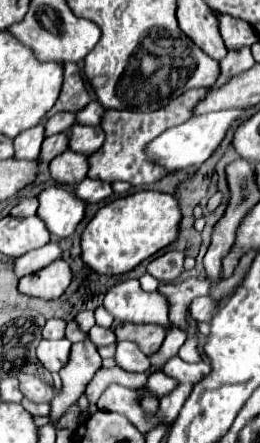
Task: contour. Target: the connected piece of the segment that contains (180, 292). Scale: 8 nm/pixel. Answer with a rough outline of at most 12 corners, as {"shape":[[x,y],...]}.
{"shape":[[208,278],[160,284],[170,324],[186,332],[192,300],[210,296]]}

